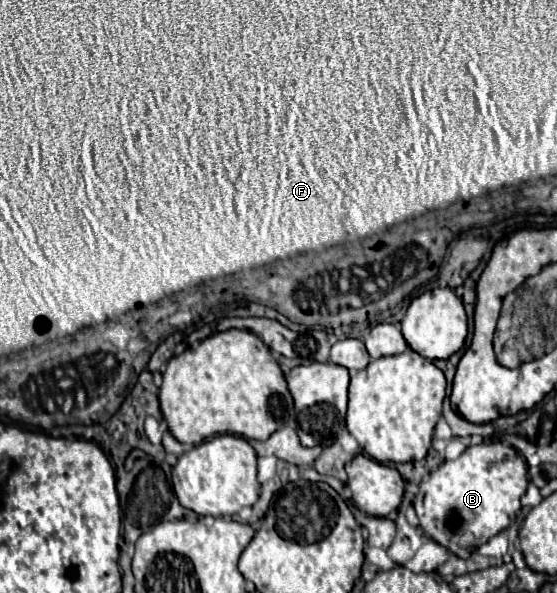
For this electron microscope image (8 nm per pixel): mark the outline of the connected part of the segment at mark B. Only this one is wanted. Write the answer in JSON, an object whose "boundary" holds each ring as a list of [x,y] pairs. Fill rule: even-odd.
{"boundary":[[[483,441],[481,445],[471,445],[465,449],[465,453],[453,461],[445,461],[439,465],[427,479],[421,481],[419,493],[413,499],[413,507],[419,517],[421,529],[439,545],[455,553],[457,557],[467,559],[479,545],[489,541],[499,531],[507,529],[511,523],[511,517],[521,509],[521,493],[527,489],[527,463],[521,455],[503,441]]]}

